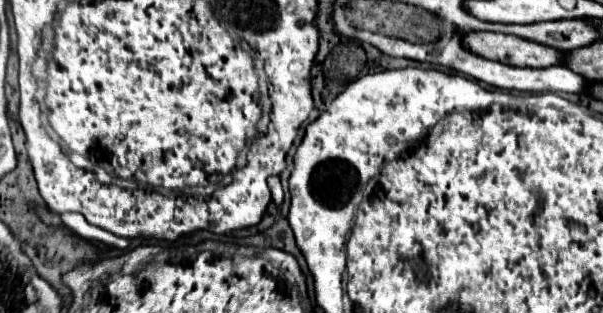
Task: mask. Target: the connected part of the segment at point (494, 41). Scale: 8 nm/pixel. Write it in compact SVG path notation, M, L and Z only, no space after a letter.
M471 32L465 36L463 44L465 48L477 52L483 58L511 66L529 66L529 68L561 66L561 50L519 36L507 36L497 32Z

